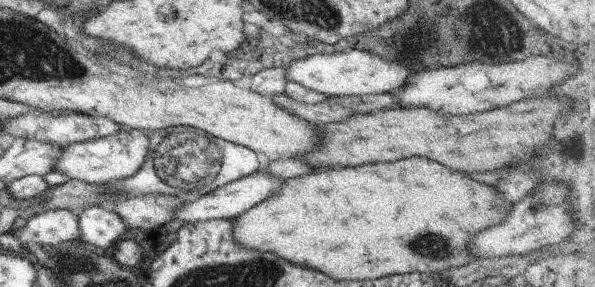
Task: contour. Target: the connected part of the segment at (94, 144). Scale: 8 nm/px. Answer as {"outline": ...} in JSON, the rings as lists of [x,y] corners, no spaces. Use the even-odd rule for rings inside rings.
{"outline":[[[123,128],[121,133],[116,135],[63,146],[53,170],[65,175],[69,180],[75,179],[87,184],[109,183],[129,178],[145,162],[148,136],[148,132]]]}

